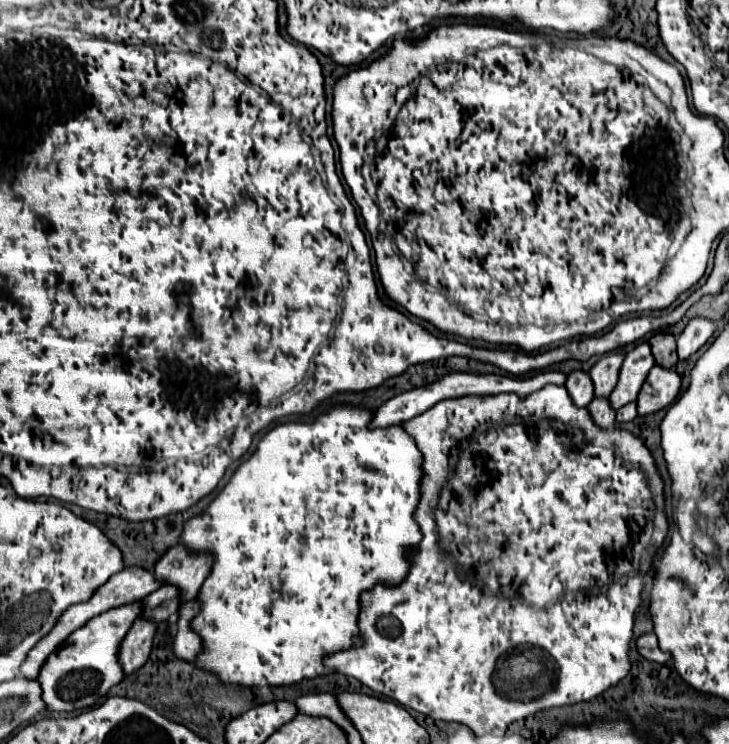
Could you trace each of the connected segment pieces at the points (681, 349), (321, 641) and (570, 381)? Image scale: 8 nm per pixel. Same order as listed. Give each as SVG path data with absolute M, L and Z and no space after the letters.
M691 319L687 323L687 327L683 329L683 333L677 337L677 355L679 359L687 359L691 357L695 351L699 351L709 337L713 335L713 321L707 319Z
M339 403L329 407L325 413L321 413L313 423L279 423L271 431L263 435L259 441L255 453L243 461L233 477L227 481L227 485L217 493L217 497L207 505L207 509L191 517L183 523L181 543L191 553L207 553L213 557L211 573L203 581L197 601L199 609L195 617L191 619L191 629L201 637L203 649L199 657L193 661L195 667L213 673L221 683L241 685L241 687L281 687L281 685L295 685L303 679L315 679L323 675L335 673L335 669L329 669L323 665L323 659L345 651L351 647L357 647L357 637L361 637L361 631L357 627L359 611L361 611L361 593L371 591L375 585L395 587L401 581L405 581L409 567L411 567L411 553L417 551L421 543L421 531L413 517L413 511L417 509L417 503L421 499L421 479L423 479L423 457L421 451L415 445L415 439L401 427L391 425L385 429L371 429L369 423L373 421L373 411L367 407L355 405L355 403Z
M573 371L567 377L565 389L571 393L571 399L579 407L587 407L591 403L591 399L593 399L593 383L591 383L589 375L583 373L583 371Z

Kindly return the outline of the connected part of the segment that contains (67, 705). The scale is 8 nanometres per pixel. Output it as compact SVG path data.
M141 603L123 605L117 609L111 609L91 621L87 625L79 627L77 631L67 637L65 645L59 645L55 653L43 663L39 671L39 685L41 685L41 697L49 711L59 713L71 713L77 709L93 707L99 699L107 695L111 687L115 687L123 679L123 669L119 665L117 653L119 643L123 641L125 633L129 631L131 623L139 617Z

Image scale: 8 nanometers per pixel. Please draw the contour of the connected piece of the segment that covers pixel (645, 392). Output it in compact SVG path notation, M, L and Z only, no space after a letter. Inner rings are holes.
M655 365L641 391L637 397L637 413L639 415L649 415L655 413L667 405L671 405L675 401L675 397L679 395L681 389L681 377L677 375L675 369L661 369L659 365Z

